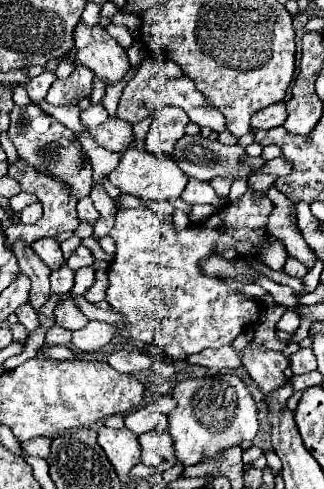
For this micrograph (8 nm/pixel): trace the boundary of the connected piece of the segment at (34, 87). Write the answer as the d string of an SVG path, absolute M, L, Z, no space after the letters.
M43 72L43 74L39 74L37 78L29 80L29 86L27 86L29 98L31 98L33 102L39 102L41 98L45 98L49 86L51 86L55 80L57 80L57 76L55 76L53 72Z

